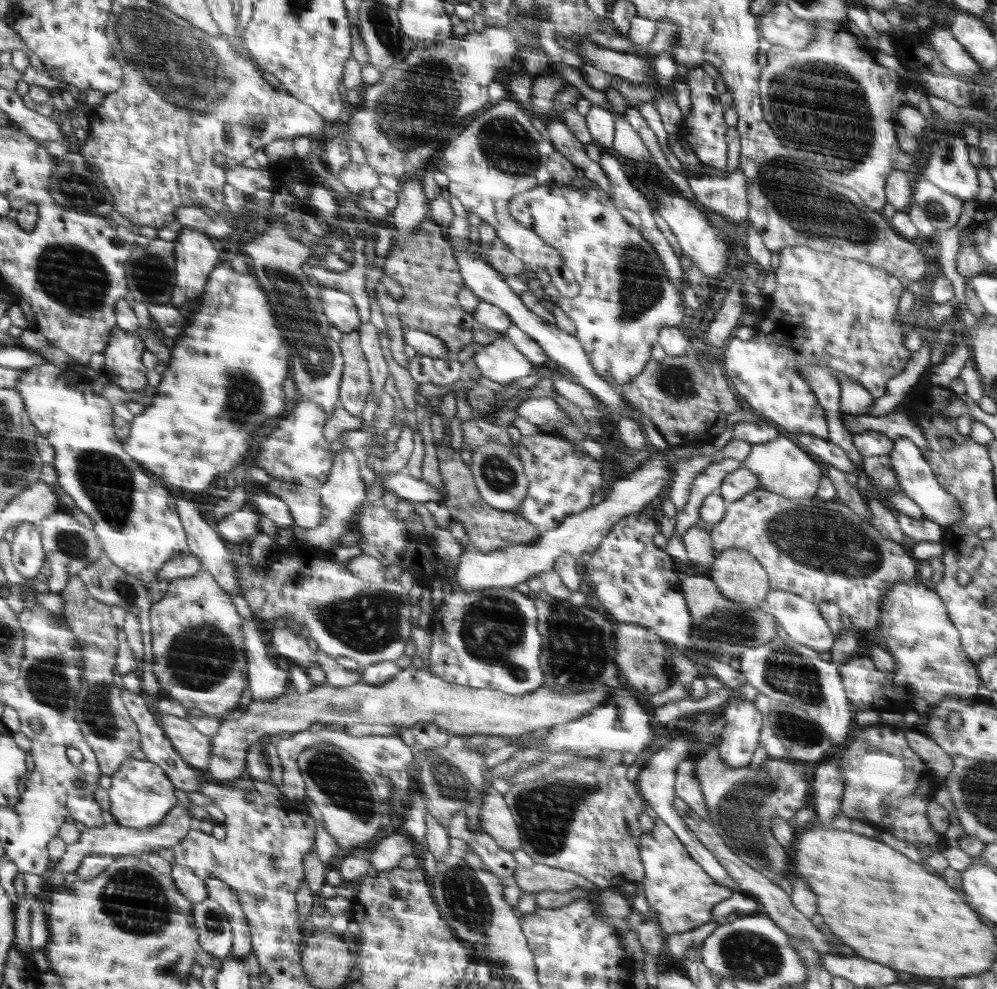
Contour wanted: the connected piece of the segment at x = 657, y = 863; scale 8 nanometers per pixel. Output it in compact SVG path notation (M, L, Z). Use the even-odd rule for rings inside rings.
M656 817L654 827L649 833L643 833L639 842L641 861L645 870L642 881L644 896L652 913L658 915L658 927L664 931L665 936L670 934L682 934L699 928L710 921L712 908L732 897L735 891L726 889L724 885L716 885L704 872L704 869L688 854L685 846L678 840L675 832Z

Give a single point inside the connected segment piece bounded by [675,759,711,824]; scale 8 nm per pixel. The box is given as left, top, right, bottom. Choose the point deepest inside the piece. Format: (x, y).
(687, 787)

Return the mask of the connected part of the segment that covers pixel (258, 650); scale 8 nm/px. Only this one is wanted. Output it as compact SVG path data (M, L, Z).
M252 617L243 618L246 647L249 655L249 686L254 702L272 700L287 694L289 673L277 668L270 660L270 650L264 645L258 631L259 621Z

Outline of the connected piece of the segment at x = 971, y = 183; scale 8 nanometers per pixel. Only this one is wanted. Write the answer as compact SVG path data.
M949 135L930 151L922 176L944 192L963 201L978 194L977 168L968 160L968 144L964 138Z

